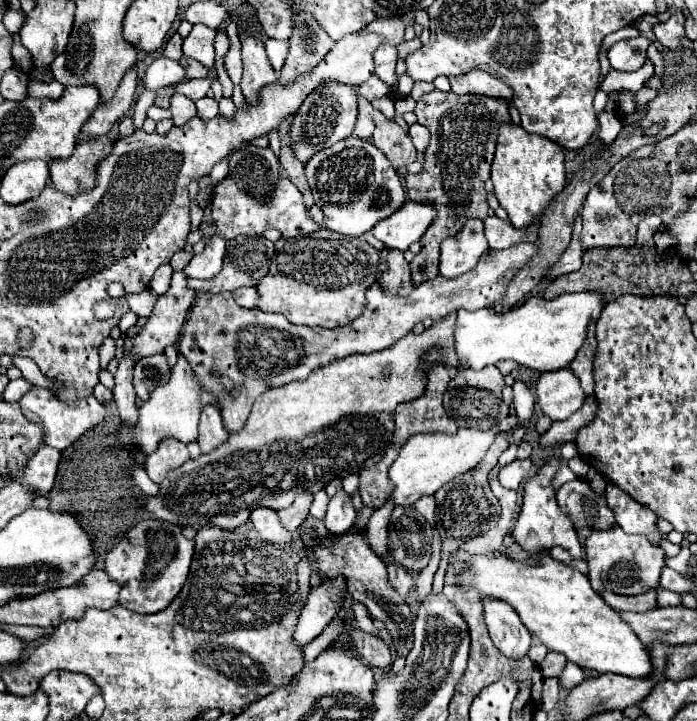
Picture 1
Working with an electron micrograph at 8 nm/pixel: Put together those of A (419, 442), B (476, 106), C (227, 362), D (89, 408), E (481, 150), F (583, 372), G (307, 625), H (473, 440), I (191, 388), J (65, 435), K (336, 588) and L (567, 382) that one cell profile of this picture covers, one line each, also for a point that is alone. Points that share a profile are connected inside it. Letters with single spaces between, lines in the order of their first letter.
A H
B E
C
D J
F
G K
I
L

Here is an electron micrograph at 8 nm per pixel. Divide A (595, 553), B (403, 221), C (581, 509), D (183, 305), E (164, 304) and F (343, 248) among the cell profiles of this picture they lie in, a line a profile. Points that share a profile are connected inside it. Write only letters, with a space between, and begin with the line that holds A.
A
B
C
D E
F

